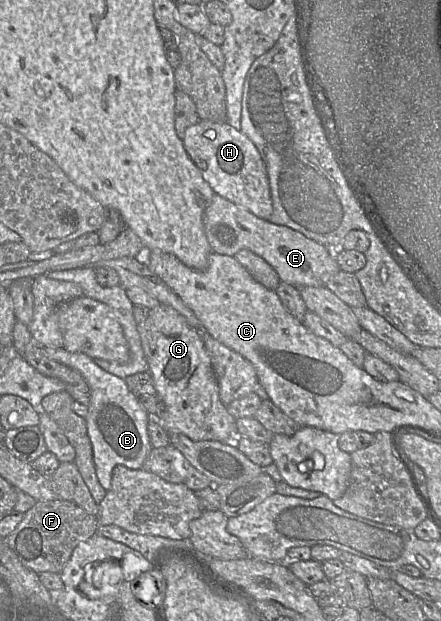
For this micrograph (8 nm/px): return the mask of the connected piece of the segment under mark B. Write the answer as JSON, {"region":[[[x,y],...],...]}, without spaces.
{"region":[[[44,346],[48,358],[78,371],[90,388],[90,404],[87,431],[93,448],[96,475],[101,486],[111,488],[112,473],[116,466],[141,469],[153,448],[148,434],[150,415],[140,404],[122,378],[100,368],[92,358],[83,353],[74,353],[63,348]]]}

